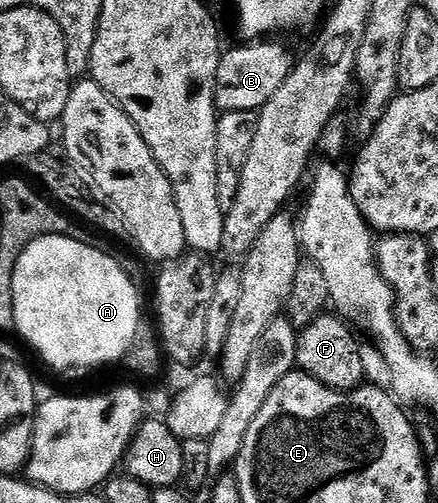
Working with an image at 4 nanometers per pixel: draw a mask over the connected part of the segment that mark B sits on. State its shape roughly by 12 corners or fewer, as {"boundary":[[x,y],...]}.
{"boundary":[[273,37],[224,52],[218,112],[260,112],[294,56]]}

